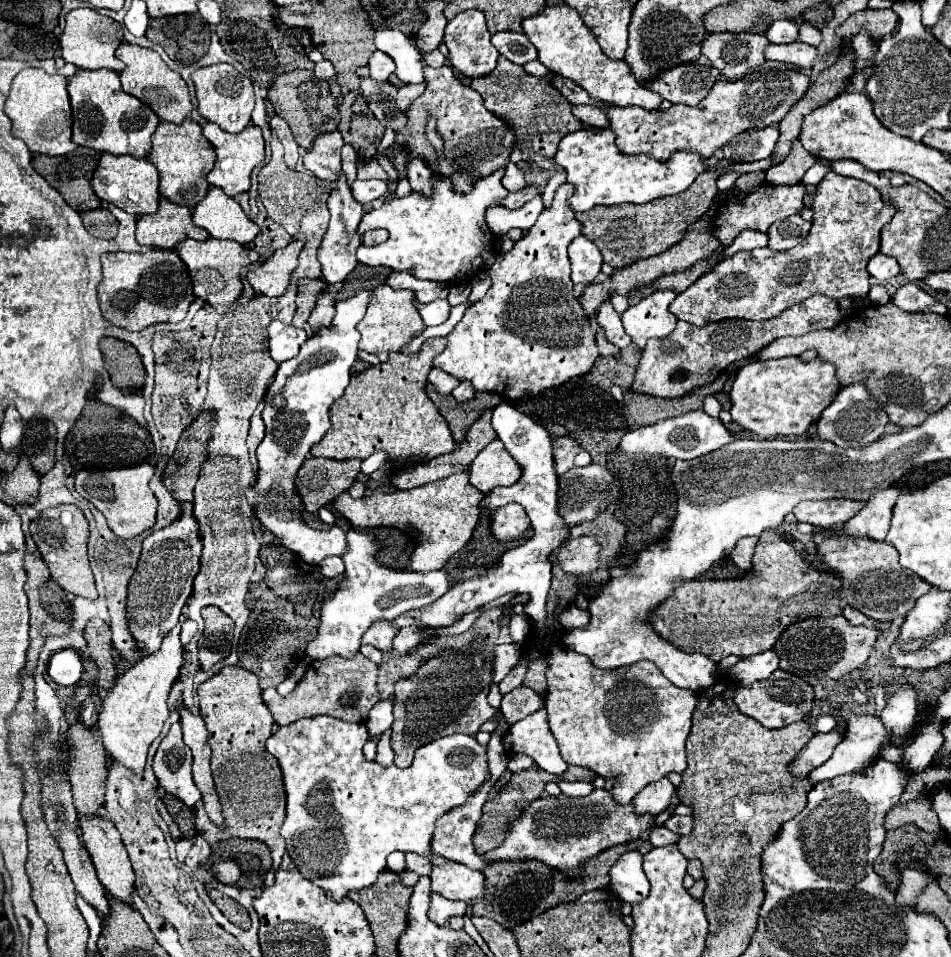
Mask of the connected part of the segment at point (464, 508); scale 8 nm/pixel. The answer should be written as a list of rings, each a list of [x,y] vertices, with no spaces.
[[[468,469],[462,473],[454,473],[452,477],[428,483],[418,489],[410,491],[396,491],[396,493],[382,493],[370,495],[362,499],[350,497],[350,493],[340,493],[336,499],[336,509],[344,515],[354,529],[372,529],[372,527],[396,527],[408,531],[416,539],[416,553],[412,553],[412,561],[408,561],[406,571],[434,571],[442,569],[446,561],[460,551],[472,537],[472,531],[478,523],[480,511],[478,503],[482,501],[484,493],[470,485]]]

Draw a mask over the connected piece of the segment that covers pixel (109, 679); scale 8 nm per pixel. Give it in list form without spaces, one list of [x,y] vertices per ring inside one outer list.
[[[92,619],[84,627],[84,639],[90,649],[90,657],[98,663],[100,675],[96,685],[102,689],[112,689],[116,681],[116,665],[112,657],[112,641],[110,641],[110,627],[102,619]]]

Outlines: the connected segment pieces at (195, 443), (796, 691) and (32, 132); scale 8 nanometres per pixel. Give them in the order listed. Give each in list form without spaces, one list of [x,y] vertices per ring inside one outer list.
[[[204,413],[182,433],[174,455],[170,457],[162,483],[172,493],[178,503],[194,501],[194,485],[198,481],[198,471],[206,461],[206,443],[210,439],[212,415]]]
[[[776,669],[776,673],[770,675],[770,679],[766,681],[756,681],[750,687],[738,687],[734,695],[738,711],[760,721],[768,729],[780,729],[784,725],[802,721],[812,711],[812,701],[814,701],[812,685],[782,669]]]
[[[24,69],[20,71],[10,87],[10,95],[6,97],[4,113],[12,121],[12,135],[22,139],[30,153],[40,153],[40,155],[66,155],[76,149],[76,143],[72,141],[72,113],[70,113],[70,99],[68,99],[68,81],[62,75],[48,75],[44,69]]]

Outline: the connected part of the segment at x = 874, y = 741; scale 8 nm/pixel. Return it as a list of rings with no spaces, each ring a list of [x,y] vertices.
[[[850,713],[848,717],[848,731],[846,731],[846,737],[842,739],[842,743],[836,745],[832,757],[822,763],[820,767],[816,767],[808,779],[812,783],[818,783],[818,781],[824,781],[824,779],[832,779],[832,777],[838,777],[838,775],[844,775],[844,773],[858,773],[862,771],[864,767],[868,767],[874,759],[878,759],[878,749],[880,745],[888,741],[888,731],[884,731],[884,725],[880,723],[878,717],[874,715],[856,715],[856,713]]]

